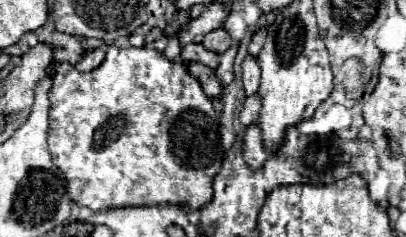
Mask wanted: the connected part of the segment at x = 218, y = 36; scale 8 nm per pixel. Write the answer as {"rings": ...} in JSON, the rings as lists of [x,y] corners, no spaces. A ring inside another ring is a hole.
{"rings":[[[224,28],[212,30],[208,36],[204,36],[204,42],[202,42],[204,48],[208,48],[210,52],[216,52],[216,54],[226,52],[230,48],[230,44],[232,44],[232,38]]]}

